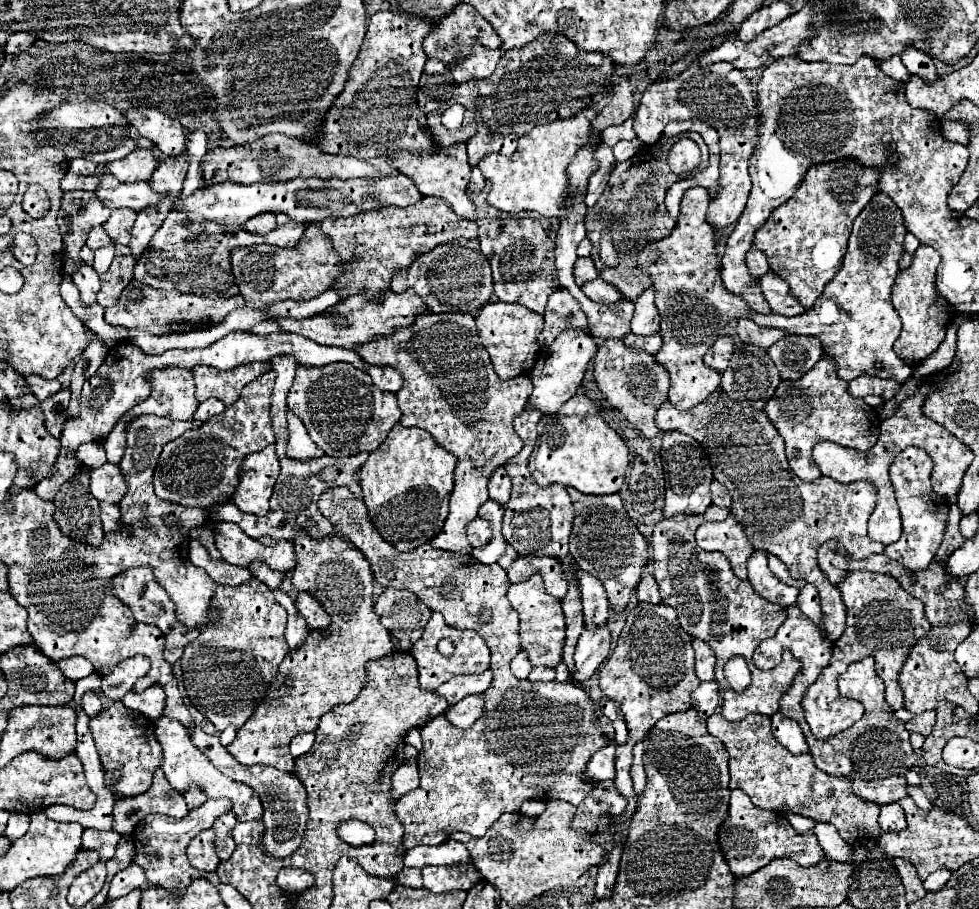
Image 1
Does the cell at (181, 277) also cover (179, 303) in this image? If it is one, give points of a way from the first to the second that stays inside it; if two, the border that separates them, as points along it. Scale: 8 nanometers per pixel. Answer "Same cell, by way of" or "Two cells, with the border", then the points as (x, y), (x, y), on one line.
Two cells, with the border (134, 279), (157, 289), (179, 290), (183, 293), (194, 293), (216, 298), (235, 296), (239, 293)

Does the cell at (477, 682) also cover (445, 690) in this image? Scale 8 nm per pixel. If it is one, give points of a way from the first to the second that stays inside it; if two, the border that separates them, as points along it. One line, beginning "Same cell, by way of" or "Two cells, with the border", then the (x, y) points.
Same cell, by way of (461, 689)

